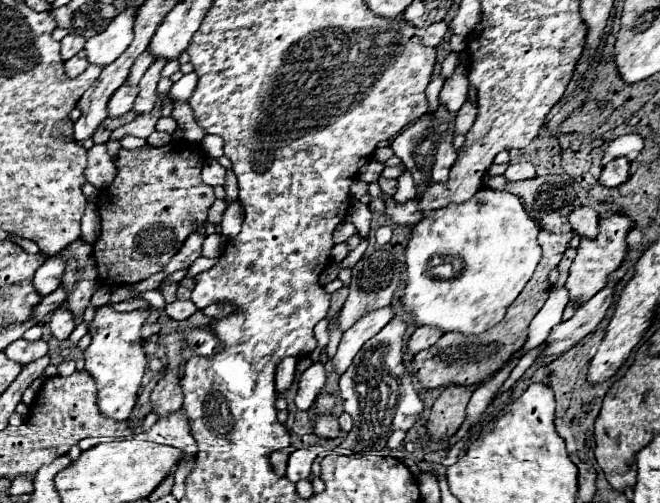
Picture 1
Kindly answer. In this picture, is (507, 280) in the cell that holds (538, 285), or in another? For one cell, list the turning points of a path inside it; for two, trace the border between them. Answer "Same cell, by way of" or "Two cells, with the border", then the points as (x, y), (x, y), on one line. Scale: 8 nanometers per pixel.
Two cells, with the border (503, 320), (508, 307), (516, 300), (516, 297), (520, 296), (522, 289), (532, 278), (542, 258), (540, 246)

